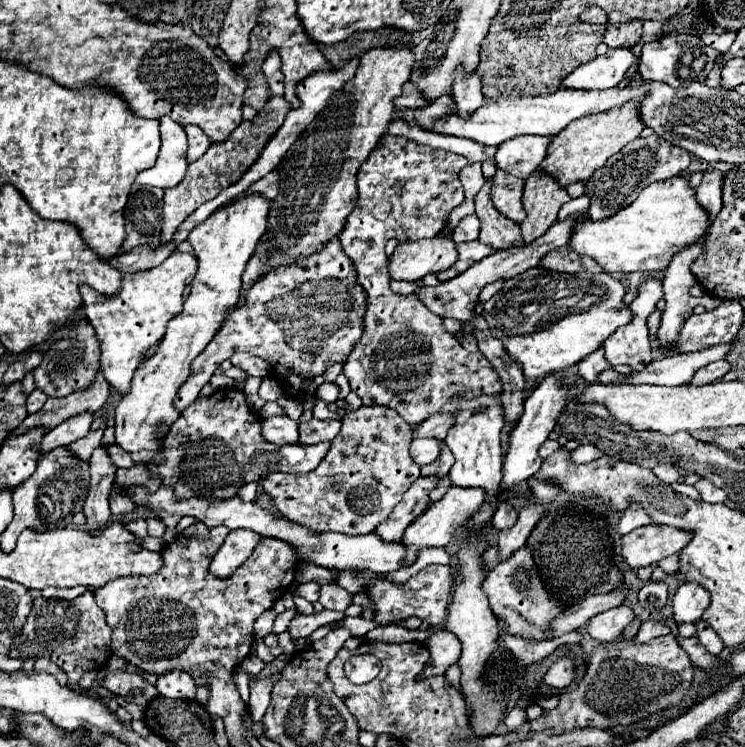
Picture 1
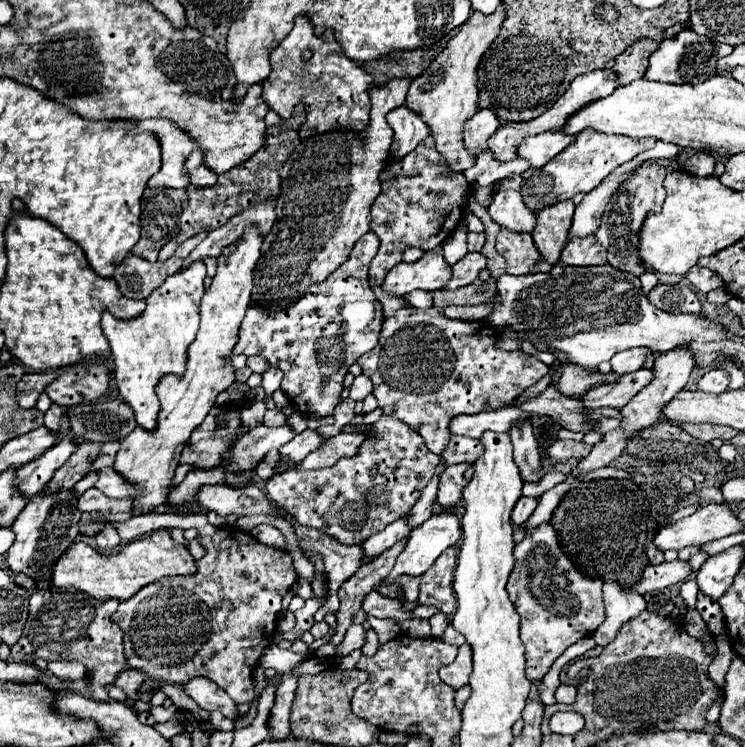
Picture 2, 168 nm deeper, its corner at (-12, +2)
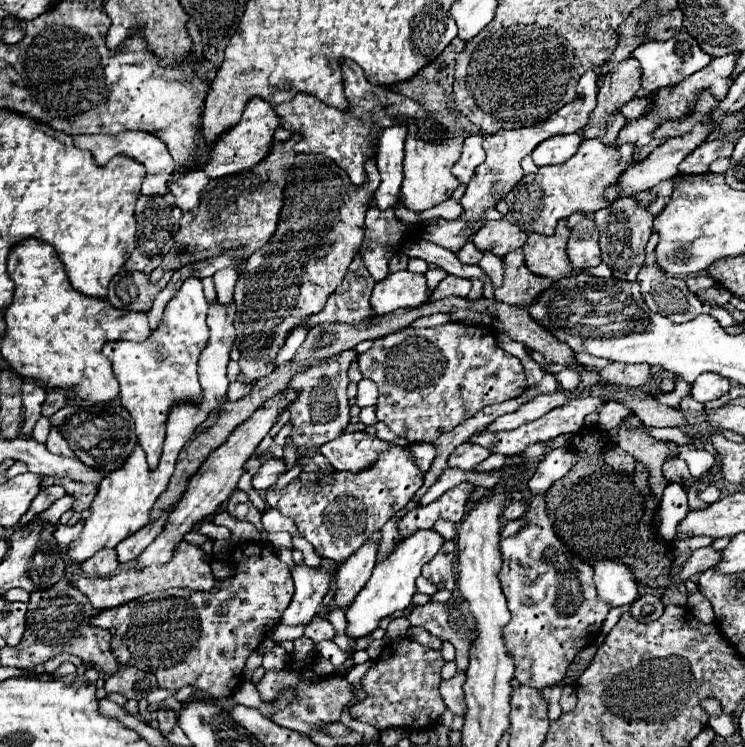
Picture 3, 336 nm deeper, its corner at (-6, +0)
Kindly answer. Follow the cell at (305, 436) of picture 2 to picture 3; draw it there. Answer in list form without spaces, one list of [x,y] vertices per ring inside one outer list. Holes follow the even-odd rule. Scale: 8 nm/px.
[[[268,459],[260,469],[258,473],[254,475],[252,479],[252,489],[256,491],[266,491],[270,485],[276,483],[276,479],[286,473],[286,463],[282,459]]]

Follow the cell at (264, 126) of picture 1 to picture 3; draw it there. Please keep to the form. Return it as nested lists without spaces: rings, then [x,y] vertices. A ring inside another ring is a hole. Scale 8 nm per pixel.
[[[294,135],[286,143],[274,143],[270,155],[250,171],[242,171],[220,179],[210,179],[210,183],[202,193],[198,209],[194,213],[182,215],[180,229],[174,235],[176,243],[172,245],[170,253],[164,257],[160,267],[150,273],[150,281],[156,283],[166,271],[176,271],[182,269],[184,265],[216,257],[220,251],[244,249],[242,263],[246,263],[252,253],[262,249],[274,237],[278,225],[286,175],[296,155],[294,151],[296,141],[298,135]]]

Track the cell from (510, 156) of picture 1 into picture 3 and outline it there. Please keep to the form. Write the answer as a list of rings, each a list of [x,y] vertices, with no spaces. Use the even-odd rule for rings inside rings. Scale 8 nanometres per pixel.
[[[574,133],[574,135],[558,135],[554,139],[542,141],[532,151],[532,159],[534,159],[534,163],[538,167],[558,165],[558,163],[568,161],[572,155],[576,155],[580,143],[582,143],[582,135],[578,135],[578,133]]]

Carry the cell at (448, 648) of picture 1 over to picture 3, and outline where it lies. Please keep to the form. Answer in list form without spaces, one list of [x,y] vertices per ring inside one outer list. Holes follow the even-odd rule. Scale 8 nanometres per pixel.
[[[456,673],[452,679],[442,681],[440,685],[440,693],[446,707],[460,717],[466,715],[466,703],[464,703],[464,691],[462,691],[464,681],[466,681],[466,673]]]

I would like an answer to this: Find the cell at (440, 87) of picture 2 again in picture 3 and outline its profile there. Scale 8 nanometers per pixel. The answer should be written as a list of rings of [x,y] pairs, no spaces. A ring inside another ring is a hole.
[[[410,123],[408,137],[406,137],[406,151],[404,151],[404,183],[402,183],[402,205],[414,213],[422,213],[426,209],[432,209],[440,205],[442,201],[450,199],[454,189],[460,185],[458,179],[452,175],[452,165],[458,161],[458,155],[462,151],[464,133],[462,131],[450,131],[442,143],[432,141],[420,141],[416,137],[416,125]]]

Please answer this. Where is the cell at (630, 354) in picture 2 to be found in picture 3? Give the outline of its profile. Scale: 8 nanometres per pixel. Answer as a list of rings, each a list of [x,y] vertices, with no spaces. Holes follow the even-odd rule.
[[[610,363],[600,371],[600,381],[604,387],[632,387],[638,389],[652,379],[652,371],[648,363],[626,365],[626,363]]]

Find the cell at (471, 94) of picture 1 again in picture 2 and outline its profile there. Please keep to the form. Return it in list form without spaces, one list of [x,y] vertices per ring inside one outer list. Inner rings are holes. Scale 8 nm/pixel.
[[[478,109],[464,127],[464,145],[472,155],[478,155],[480,151],[488,149],[486,141],[488,137],[498,129],[500,121],[490,109]]]

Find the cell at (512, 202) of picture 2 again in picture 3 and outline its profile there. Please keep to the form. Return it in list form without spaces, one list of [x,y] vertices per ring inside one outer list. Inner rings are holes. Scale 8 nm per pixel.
[[[506,219],[486,221],[486,225],[478,231],[478,235],[472,237],[472,241],[480,251],[490,251],[502,259],[506,253],[520,249],[526,243],[526,233],[518,231],[518,227]]]

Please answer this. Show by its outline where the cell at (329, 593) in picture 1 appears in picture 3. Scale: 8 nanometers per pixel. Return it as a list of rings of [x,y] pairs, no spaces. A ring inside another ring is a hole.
[[[458,591],[446,603],[428,601],[406,617],[412,621],[412,625],[424,627],[430,635],[452,643],[456,647],[456,671],[464,673],[468,669],[470,639],[474,639],[474,619],[470,619],[466,601],[462,595],[458,595]]]

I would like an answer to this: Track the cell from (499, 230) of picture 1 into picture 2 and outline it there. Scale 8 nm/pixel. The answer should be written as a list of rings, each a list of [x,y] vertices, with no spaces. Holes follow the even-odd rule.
[[[502,229],[496,237],[496,251],[506,259],[506,273],[510,275],[524,275],[524,273],[538,273],[550,271],[552,265],[544,261],[538,253],[534,239],[530,233],[512,233],[510,229]]]

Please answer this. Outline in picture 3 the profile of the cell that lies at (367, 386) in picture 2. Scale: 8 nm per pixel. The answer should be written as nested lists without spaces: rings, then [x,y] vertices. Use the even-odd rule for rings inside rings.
[[[362,379],[362,381],[358,383],[356,405],[360,405],[360,407],[376,405],[376,399],[378,399],[378,387],[376,387],[370,379]]]

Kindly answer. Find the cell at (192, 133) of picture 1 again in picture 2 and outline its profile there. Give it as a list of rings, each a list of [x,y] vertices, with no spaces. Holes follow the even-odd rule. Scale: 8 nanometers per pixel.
[[[194,149],[190,153],[190,157],[186,159],[186,173],[190,175],[190,183],[194,183],[196,187],[208,187],[216,183],[216,173],[212,173],[210,169],[206,169],[204,165],[204,153],[200,153],[200,149]]]

